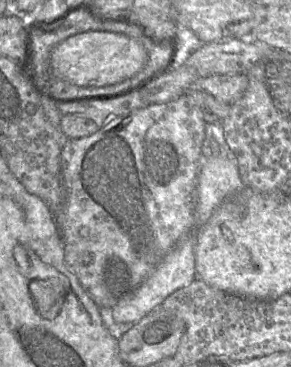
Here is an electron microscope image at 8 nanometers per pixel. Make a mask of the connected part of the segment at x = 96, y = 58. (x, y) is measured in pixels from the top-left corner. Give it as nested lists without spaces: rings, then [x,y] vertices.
[[[88,31],[73,35],[57,45],[50,58],[53,72],[78,87],[122,83],[140,73],[146,62],[146,50],[140,42],[110,31]]]

